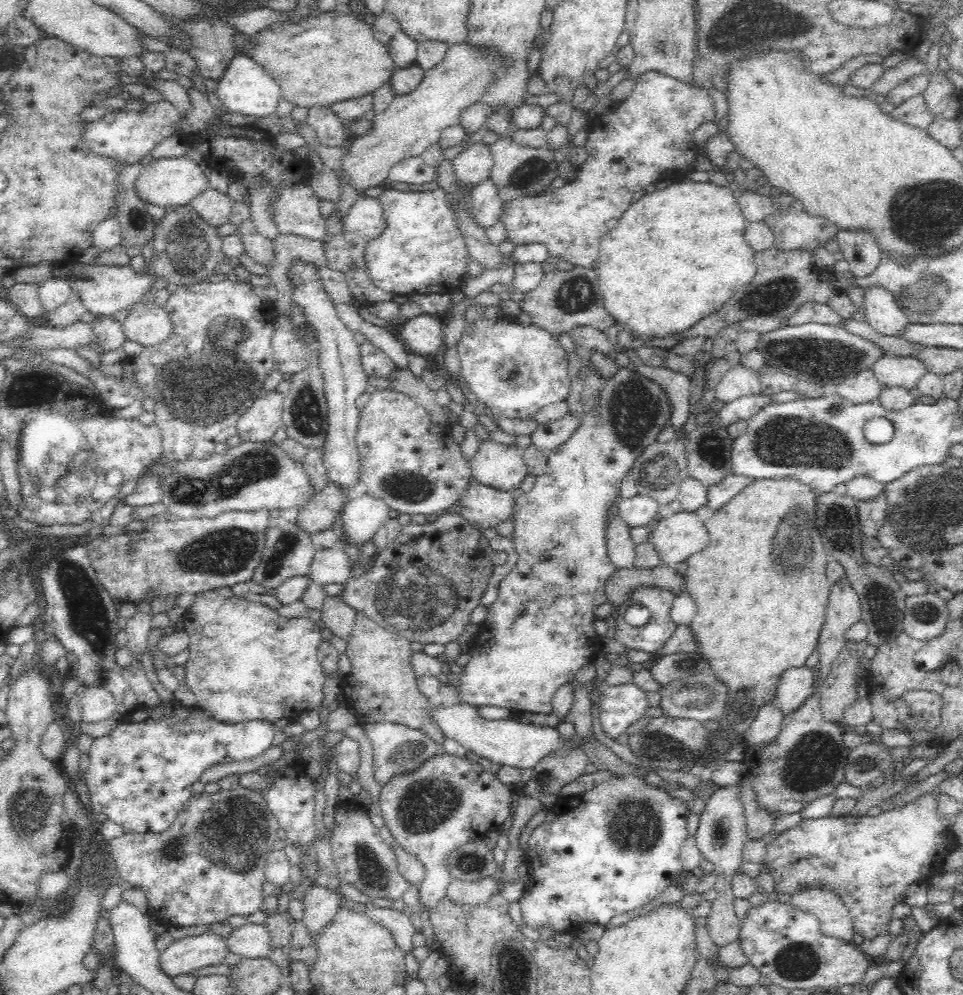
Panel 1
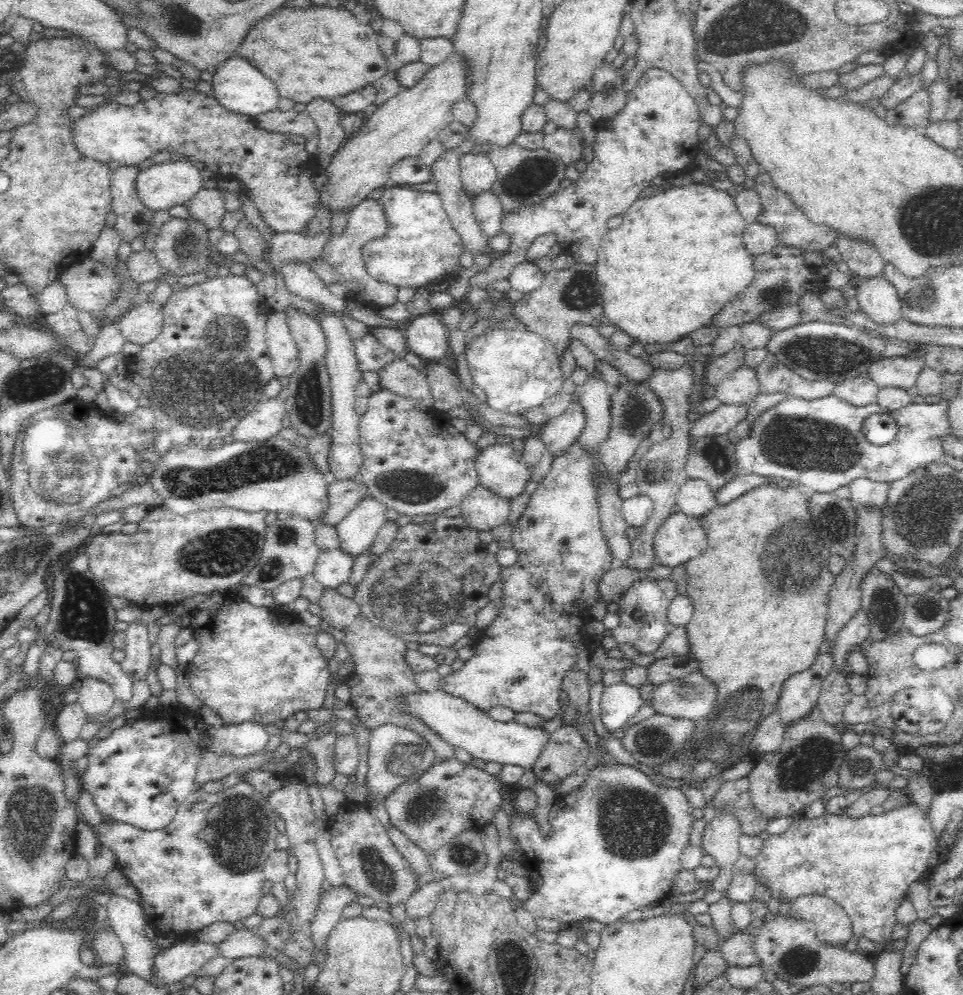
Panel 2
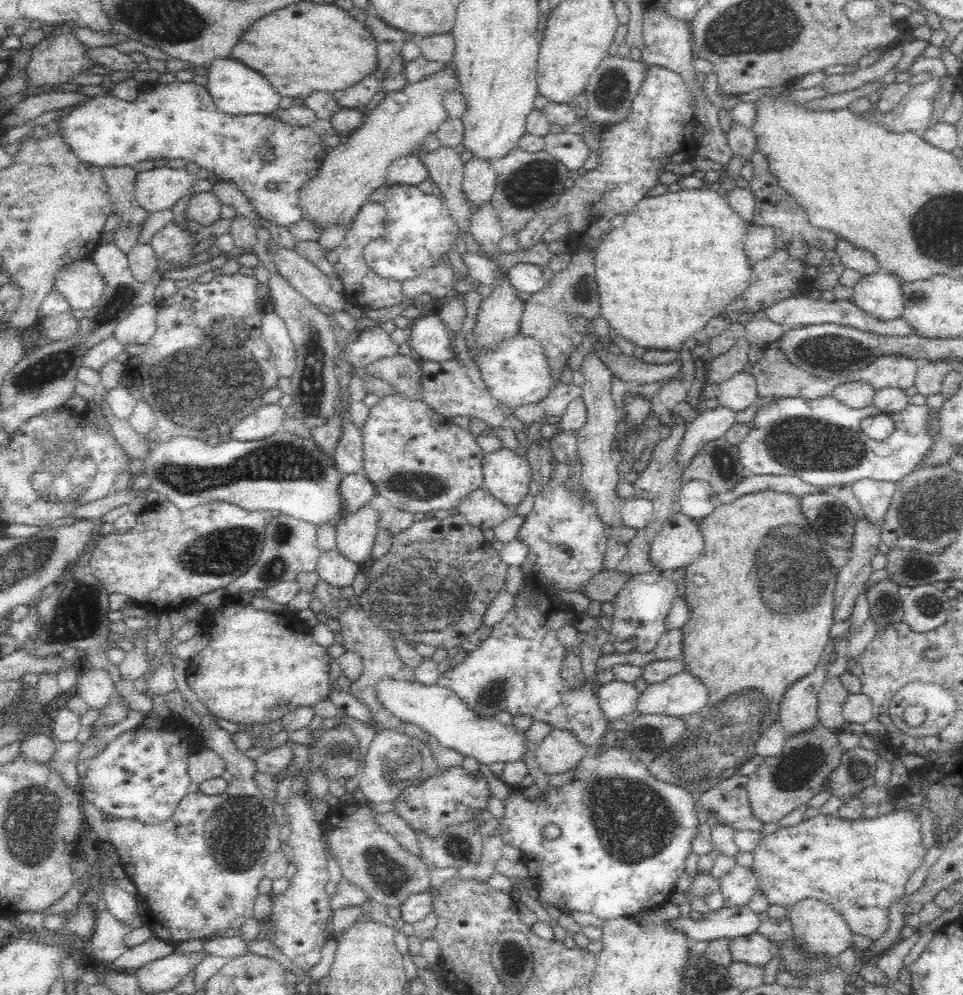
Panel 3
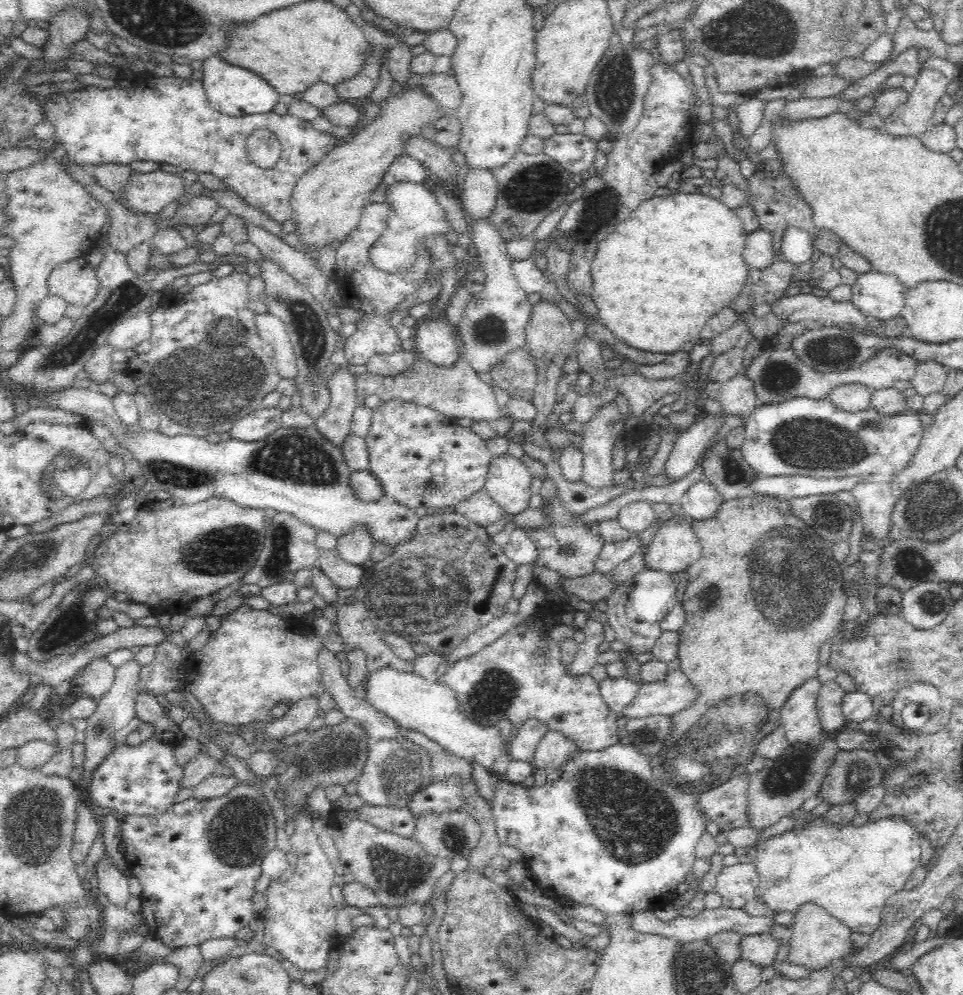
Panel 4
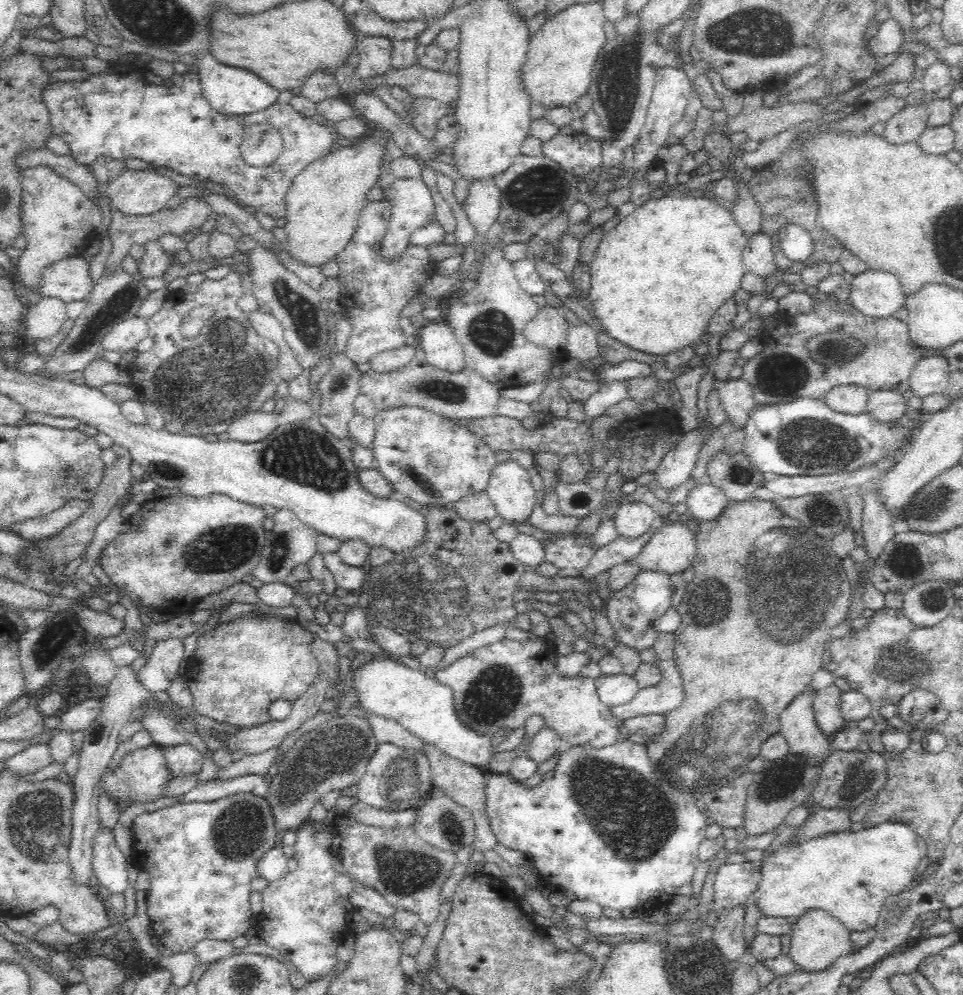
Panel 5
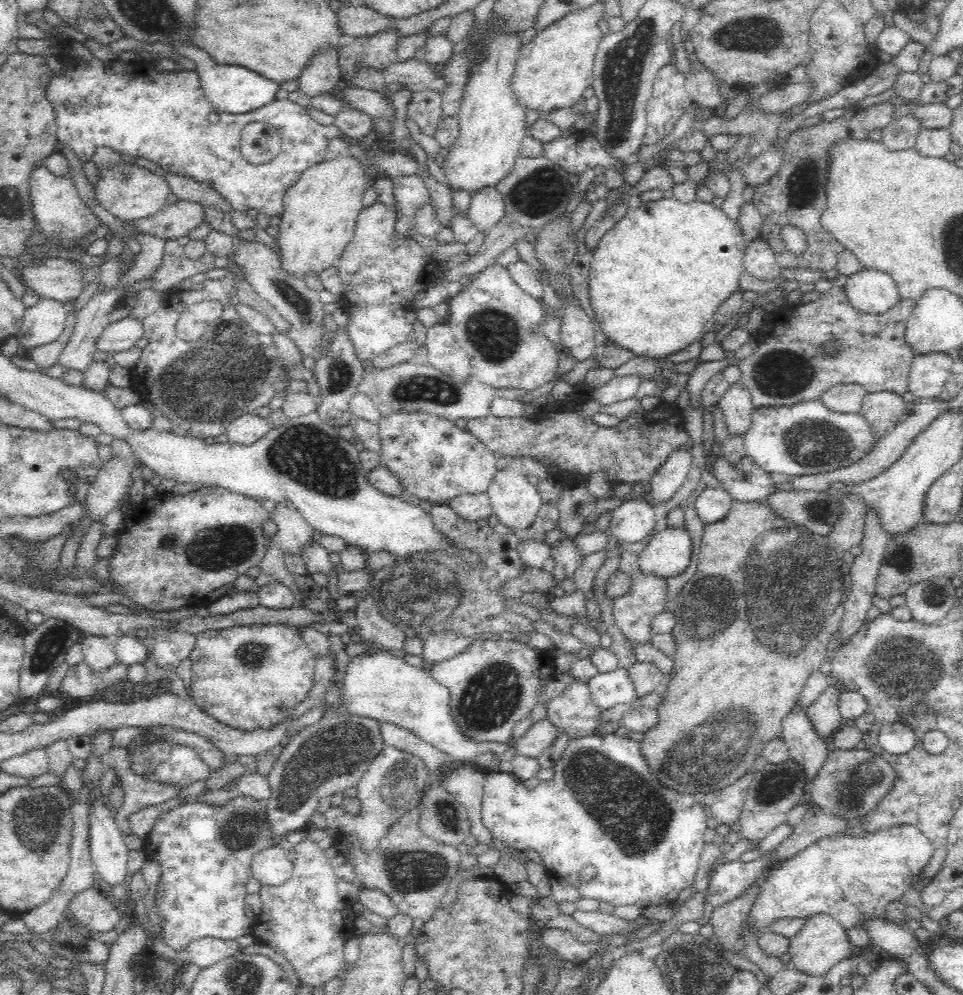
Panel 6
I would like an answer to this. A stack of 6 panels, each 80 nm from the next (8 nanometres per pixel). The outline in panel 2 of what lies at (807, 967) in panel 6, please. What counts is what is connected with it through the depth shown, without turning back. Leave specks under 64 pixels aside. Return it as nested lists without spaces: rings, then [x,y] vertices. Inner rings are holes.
[[[820,894],[800,896],[791,902],[792,919],[812,921],[818,941],[845,946],[854,937],[850,917],[836,901]]]

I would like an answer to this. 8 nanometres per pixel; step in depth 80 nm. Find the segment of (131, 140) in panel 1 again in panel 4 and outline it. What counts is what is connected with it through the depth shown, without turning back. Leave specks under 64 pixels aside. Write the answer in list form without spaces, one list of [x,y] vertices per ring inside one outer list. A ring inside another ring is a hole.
[[[146,73],[135,74],[132,87],[122,90],[119,87],[100,89],[90,85],[87,89],[67,92],[66,96],[50,99],[42,105],[45,121],[54,125],[54,139],[61,144],[66,155],[75,163],[87,168],[99,164],[129,165],[134,160],[152,160],[152,162],[174,164],[180,172],[194,170],[199,174],[212,173],[227,188],[237,192],[250,206],[260,209],[272,220],[282,224],[293,218],[290,204],[292,191],[304,174],[314,168],[338,143],[339,138],[320,133],[311,122],[291,116],[284,109],[272,110],[262,114],[230,116],[218,112],[210,106],[203,87],[203,82],[192,77],[179,78],[148,76]],[[260,129],[268,129],[278,137],[282,152],[280,160],[273,168],[262,169],[256,166],[248,156],[247,138]]]

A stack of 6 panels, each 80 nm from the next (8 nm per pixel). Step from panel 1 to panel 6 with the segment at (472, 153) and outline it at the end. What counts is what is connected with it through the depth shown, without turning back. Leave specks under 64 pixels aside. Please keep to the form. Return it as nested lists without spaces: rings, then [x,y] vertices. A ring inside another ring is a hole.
[[[486,186],[472,192],[466,214],[478,232],[488,232],[504,216],[501,192],[498,192],[495,186]]]

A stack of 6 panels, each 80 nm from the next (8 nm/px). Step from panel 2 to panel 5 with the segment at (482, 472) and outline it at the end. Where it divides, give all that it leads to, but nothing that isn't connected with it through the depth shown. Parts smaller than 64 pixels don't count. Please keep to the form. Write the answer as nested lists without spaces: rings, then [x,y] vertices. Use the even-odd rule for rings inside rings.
[[[511,459],[492,468],[485,491],[505,522],[525,522],[535,507],[531,474]]]

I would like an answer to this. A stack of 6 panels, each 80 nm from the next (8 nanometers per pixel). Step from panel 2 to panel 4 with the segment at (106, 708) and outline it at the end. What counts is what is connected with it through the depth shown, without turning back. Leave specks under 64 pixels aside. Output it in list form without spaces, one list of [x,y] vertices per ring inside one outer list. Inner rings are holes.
[[[106,658],[92,660],[84,669],[82,669],[75,678],[75,684],[82,690],[84,697],[92,699],[94,702],[98,702],[103,697],[103,694],[108,692],[108,689],[112,686],[115,679],[116,667],[109,664]]]

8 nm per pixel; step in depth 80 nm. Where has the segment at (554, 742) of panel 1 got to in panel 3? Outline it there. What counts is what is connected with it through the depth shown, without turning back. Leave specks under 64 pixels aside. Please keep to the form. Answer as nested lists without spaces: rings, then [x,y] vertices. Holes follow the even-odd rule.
[[[384,676],[381,681],[377,682],[376,694],[380,704],[383,704],[388,712],[397,716],[404,722],[416,723],[416,726],[422,727],[428,734],[435,736],[440,744],[457,750],[463,756],[472,756],[479,764],[491,765],[493,762],[518,762],[524,761],[524,756],[529,749],[529,740],[526,731],[519,731],[512,724],[502,724],[494,717],[480,716],[476,714],[456,693],[443,686],[420,685],[416,682],[392,681]]]

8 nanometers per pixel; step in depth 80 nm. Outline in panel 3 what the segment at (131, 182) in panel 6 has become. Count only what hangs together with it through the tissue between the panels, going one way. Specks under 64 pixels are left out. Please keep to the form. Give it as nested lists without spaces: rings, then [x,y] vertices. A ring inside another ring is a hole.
[[[154,167],[137,174],[135,197],[149,214],[171,209],[178,200],[194,193],[196,181],[196,174],[190,174],[185,168]]]

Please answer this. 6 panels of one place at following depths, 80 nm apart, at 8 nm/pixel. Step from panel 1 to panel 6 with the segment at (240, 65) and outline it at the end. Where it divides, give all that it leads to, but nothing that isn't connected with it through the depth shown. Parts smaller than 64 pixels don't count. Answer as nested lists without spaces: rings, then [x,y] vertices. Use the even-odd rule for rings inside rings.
[[[176,44],[173,47],[178,54],[182,54],[196,64],[195,71],[198,73],[199,81],[205,97],[210,101],[217,111],[230,114],[244,114],[251,110],[266,106],[276,98],[279,86],[256,74],[244,66],[220,65],[205,50],[188,44]]]

